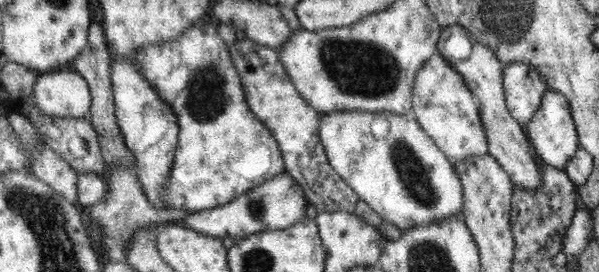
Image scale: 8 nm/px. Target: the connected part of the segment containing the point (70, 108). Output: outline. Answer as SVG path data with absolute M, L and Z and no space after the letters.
M72 67L39 76L33 87L33 99L45 117L88 119L91 111L90 87Z

